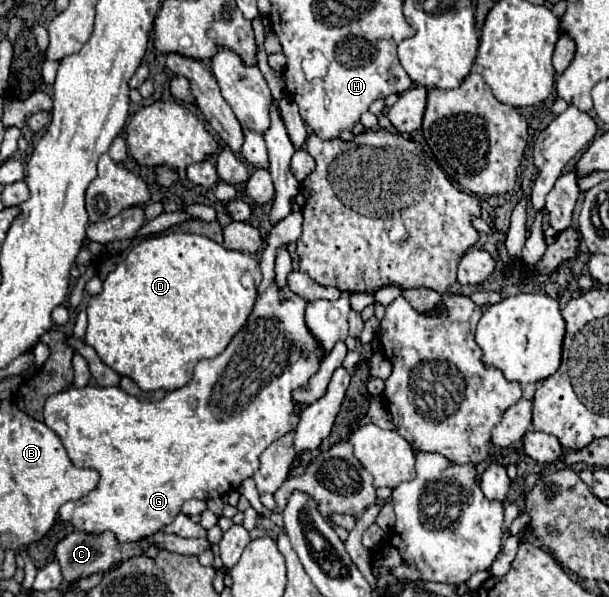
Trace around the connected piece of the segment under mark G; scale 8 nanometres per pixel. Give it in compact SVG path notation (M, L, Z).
M272 283L266 291L258 293L256 305L254 305L254 309L252 309L252 313L248 317L248 323L234 335L230 345L218 357L214 357L214 359L202 359L196 365L196 369L194 369L192 381L186 387L182 387L182 389L166 393L160 401L140 401L138 397L128 395L120 387L98 387L98 385L86 385L82 389L68 387L68 389L48 397L48 401L44 405L44 423L62 439L62 443L64 443L64 447L68 451L68 457L72 459L72 463L76 467L90 467L90 469L96 469L100 473L98 487L94 491L90 491L88 495L80 497L78 501L68 501L66 505L62 505L60 513L58 513L58 519L66 521L66 523L72 523L74 529L86 531L86 533L112 531L120 543L124 543L124 541L138 541L138 539L142 539L146 535L152 535L152 533L164 529L166 525L170 525L174 521L174 517L180 513L180 507L182 507L184 501L188 501L188 499L202 499L202 501L206 501L208 497L222 497L222 495L238 489L244 479L252 477L254 471L258 469L258 457L260 457L260 453L270 443L274 443L276 439L284 437L286 433L290 433L290 431L294 431L298 427L300 413L308 407L308 403L298 403L294 399L294 391L296 389L306 389L310 377L318 373L322 361L326 359L324 349L320 347L318 339L310 333L310 329L308 329L308 325L304 321L306 305L308 303L304 299L300 299L296 293L292 293L288 285L286 287L278 287L276 283Z

